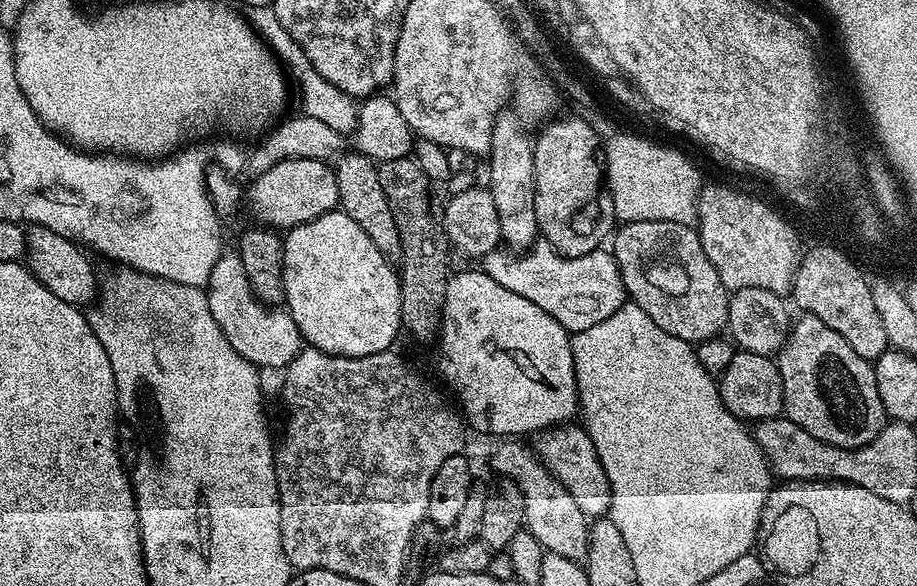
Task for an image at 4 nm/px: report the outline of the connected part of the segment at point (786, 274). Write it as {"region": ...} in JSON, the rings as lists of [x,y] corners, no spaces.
{"region":[[[714,182],[718,184],[705,183],[700,190],[700,197],[696,199],[696,219],[694,221],[695,227],[700,233],[700,241],[702,242],[702,250],[706,254],[706,258],[710,258],[710,266],[714,266],[714,270],[718,270],[718,278],[722,278],[724,287],[737,292],[743,288],[761,288],[762,290],[770,290],[777,294],[791,293],[792,283],[796,277],[796,271],[800,265],[800,258],[802,255],[802,247],[796,241],[796,232],[787,224],[789,222],[780,212],[775,212],[771,207],[765,207],[765,203],[755,202],[754,197],[748,197],[746,194],[738,196],[732,186],[724,182]]]}

